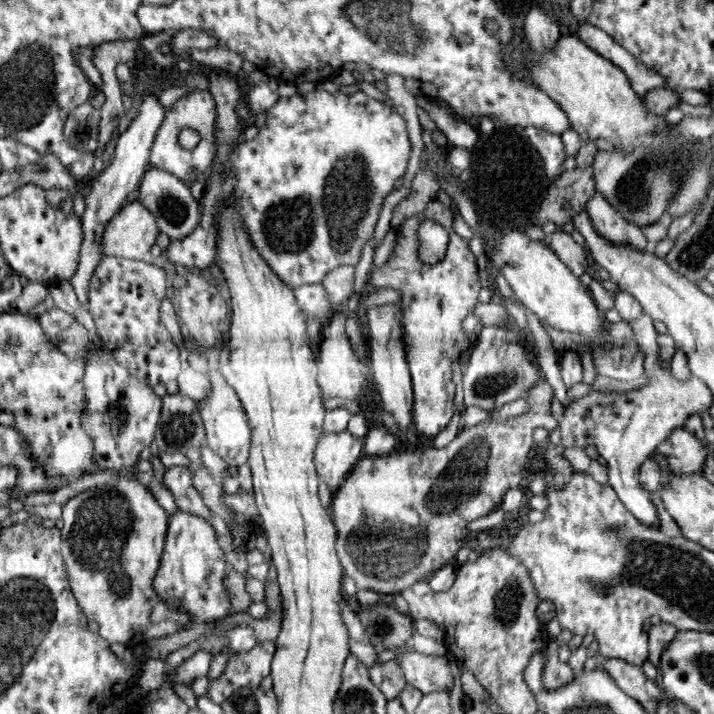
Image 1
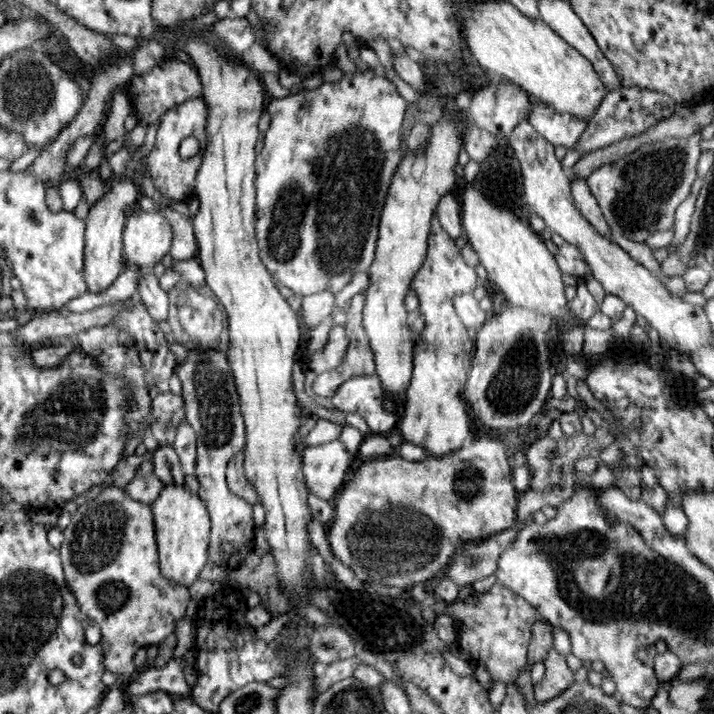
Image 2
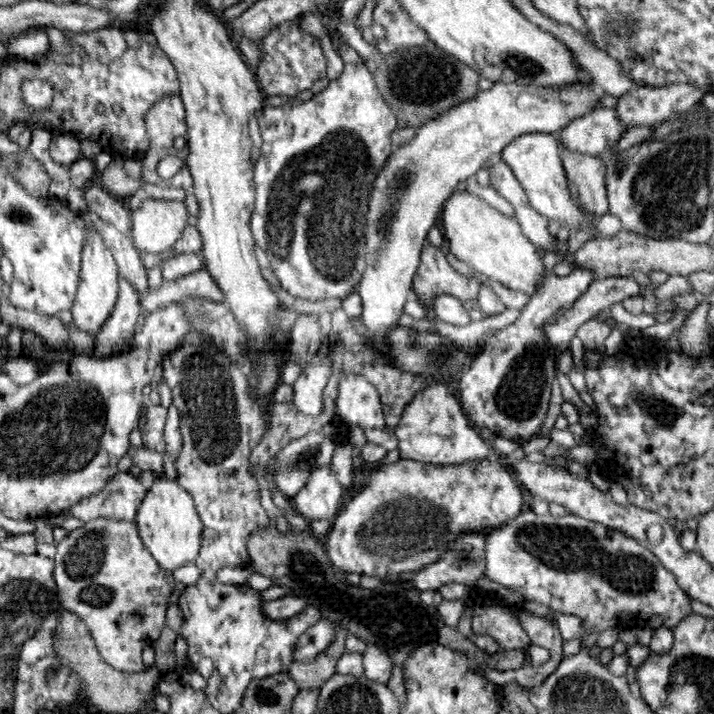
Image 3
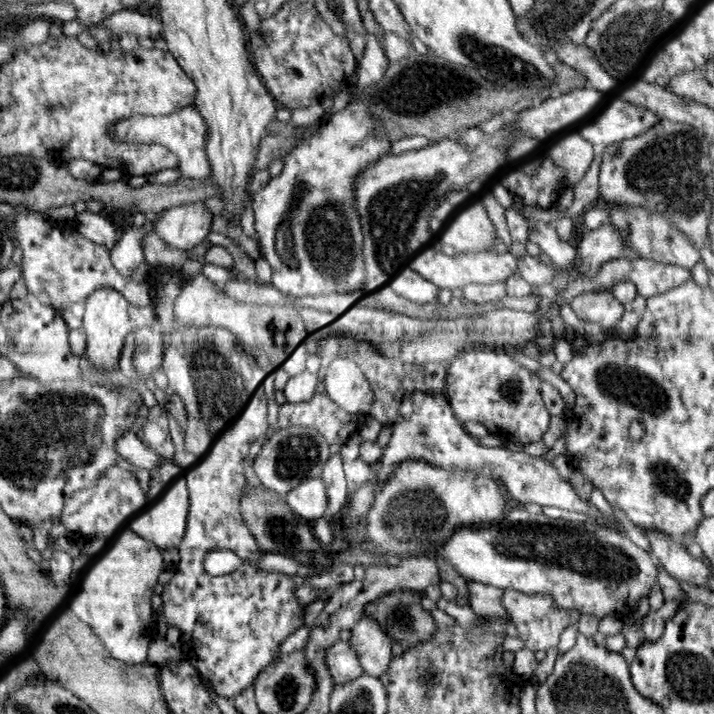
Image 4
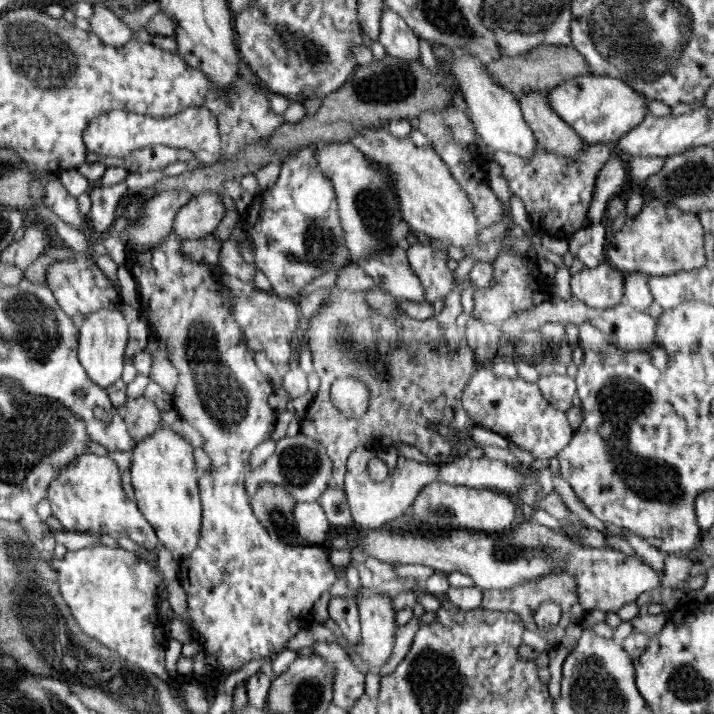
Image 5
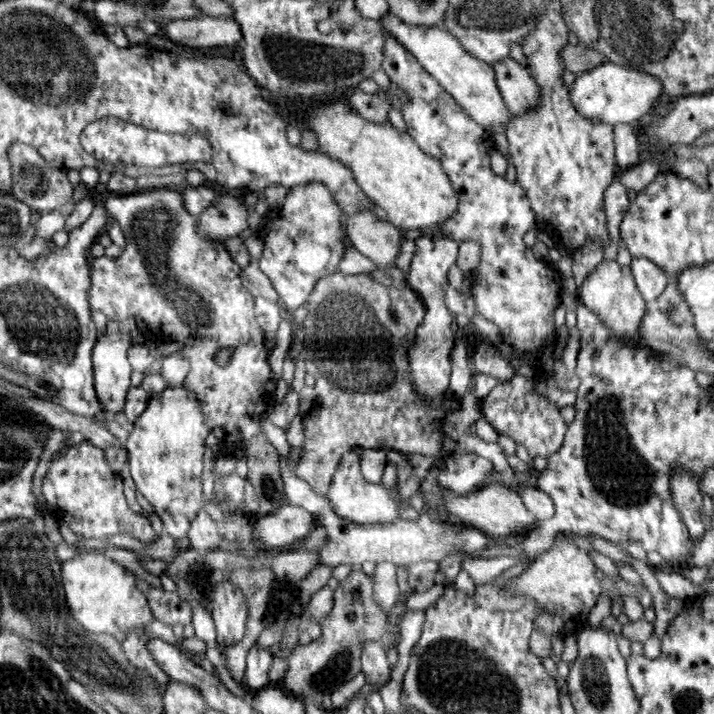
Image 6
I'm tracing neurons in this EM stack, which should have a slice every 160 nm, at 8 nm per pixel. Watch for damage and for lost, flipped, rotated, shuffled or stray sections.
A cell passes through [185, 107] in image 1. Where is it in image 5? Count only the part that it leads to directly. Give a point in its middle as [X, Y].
[117, 134]

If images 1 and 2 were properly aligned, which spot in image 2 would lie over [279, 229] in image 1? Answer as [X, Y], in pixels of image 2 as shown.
[275, 240]

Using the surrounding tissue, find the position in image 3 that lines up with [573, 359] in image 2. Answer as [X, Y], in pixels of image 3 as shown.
[582, 364]

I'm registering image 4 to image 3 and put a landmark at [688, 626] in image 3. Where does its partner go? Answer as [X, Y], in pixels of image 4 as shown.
[685, 622]

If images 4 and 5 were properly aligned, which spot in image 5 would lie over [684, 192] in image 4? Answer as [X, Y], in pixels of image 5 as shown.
[695, 203]

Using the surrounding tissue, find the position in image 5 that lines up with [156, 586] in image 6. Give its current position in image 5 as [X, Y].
[155, 593]

